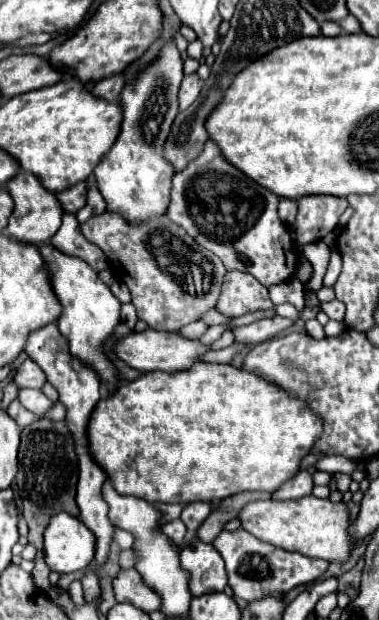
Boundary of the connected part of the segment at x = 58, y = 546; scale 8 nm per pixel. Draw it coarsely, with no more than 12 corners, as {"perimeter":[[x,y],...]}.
{"perimeter":[[69,513],[45,529],[51,571],[85,569],[95,555],[93,533]]}

